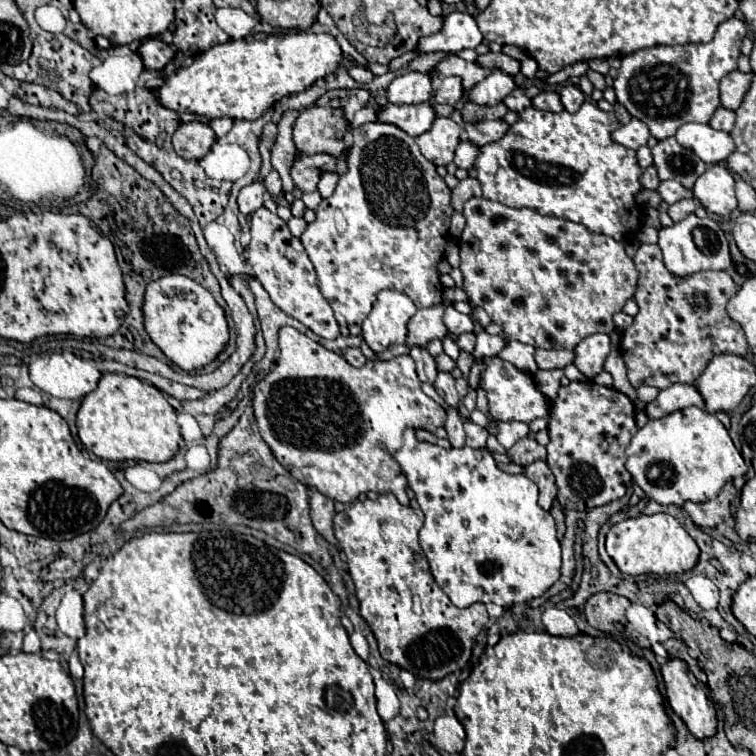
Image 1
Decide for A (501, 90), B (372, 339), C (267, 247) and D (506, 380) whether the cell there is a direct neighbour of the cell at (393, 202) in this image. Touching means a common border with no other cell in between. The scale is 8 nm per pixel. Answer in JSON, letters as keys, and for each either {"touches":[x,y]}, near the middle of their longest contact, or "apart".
{"A":"apart","B":{"touches":[390,289]},"C":{"touches":[317,280]},"D":"apart"}

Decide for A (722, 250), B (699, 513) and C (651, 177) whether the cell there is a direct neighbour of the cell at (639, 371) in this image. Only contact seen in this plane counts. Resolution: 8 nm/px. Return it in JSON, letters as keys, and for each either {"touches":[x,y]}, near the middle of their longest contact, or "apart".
{"A":{"touches":[684,275]},"B":"apart","C":"apart"}

